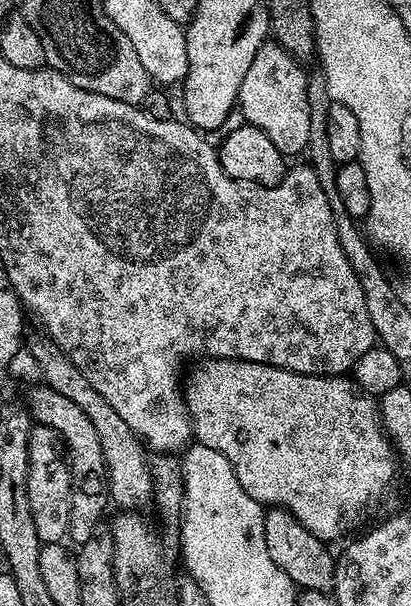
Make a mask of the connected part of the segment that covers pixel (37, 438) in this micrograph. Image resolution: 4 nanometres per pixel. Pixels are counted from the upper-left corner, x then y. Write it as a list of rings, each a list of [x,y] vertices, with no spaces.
[[[36,424],[29,435],[29,511],[33,511],[33,524],[43,545],[58,545],[67,537],[72,496],[71,466],[59,433],[47,425]]]

